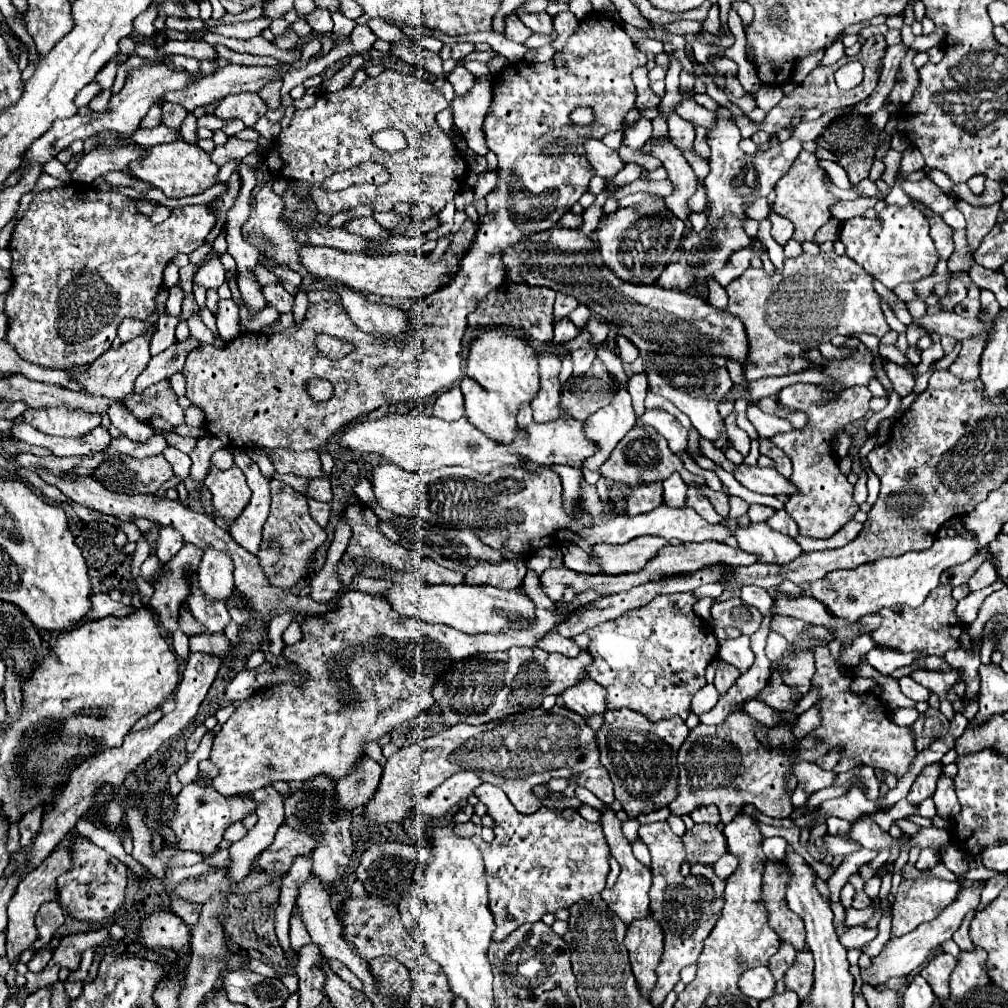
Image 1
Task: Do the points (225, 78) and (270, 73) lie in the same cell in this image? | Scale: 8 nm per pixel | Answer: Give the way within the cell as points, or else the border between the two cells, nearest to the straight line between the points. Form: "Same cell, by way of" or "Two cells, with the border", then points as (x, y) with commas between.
Same cell, by way of (248, 74)

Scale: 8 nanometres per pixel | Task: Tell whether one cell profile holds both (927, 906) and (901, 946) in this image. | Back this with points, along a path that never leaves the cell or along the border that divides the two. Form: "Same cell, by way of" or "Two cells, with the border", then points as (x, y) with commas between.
Two cells, with the border (891, 938), (902, 937), (902, 935), (913, 931), (922, 923), (933, 921), (958, 896)

